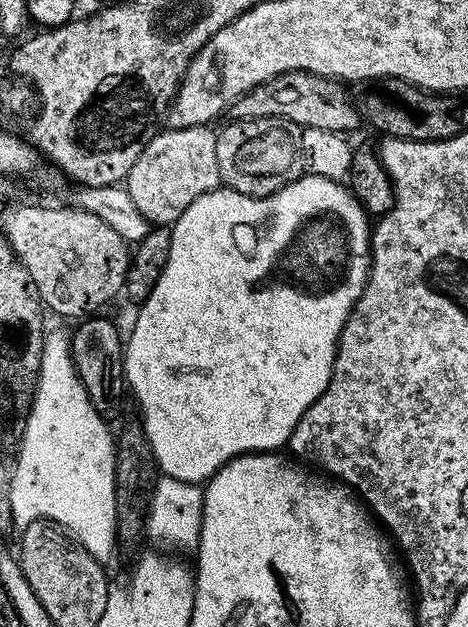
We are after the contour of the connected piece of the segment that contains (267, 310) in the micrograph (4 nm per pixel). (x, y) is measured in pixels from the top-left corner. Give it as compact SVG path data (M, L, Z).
M304 174L294 183L280 187L275 193L261 199L253 199L224 185L208 191L191 205L187 205L177 222L172 224L171 257L163 269L163 277L151 289L144 303L140 304L133 332L127 335L123 347L125 382L131 395L141 406L140 426L143 428L157 466L168 478L184 483L204 484L227 461L237 455L258 451L276 452L289 442L295 425L307 413L307 409L327 389L337 342L351 309L359 301L369 276L371 262L371 219L360 200L344 182Z

